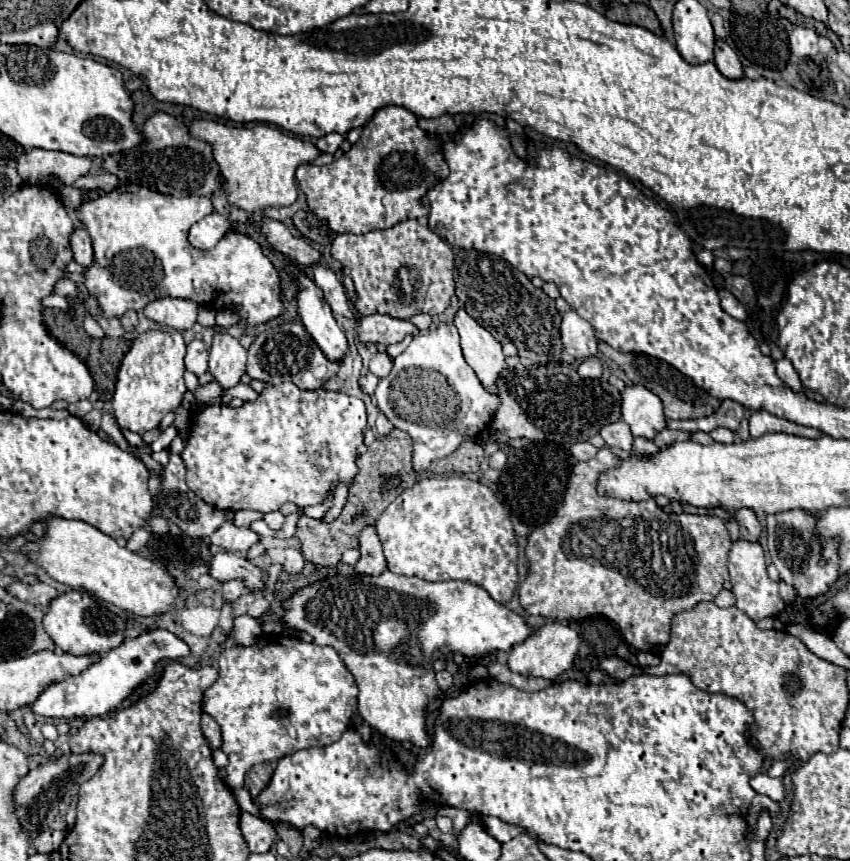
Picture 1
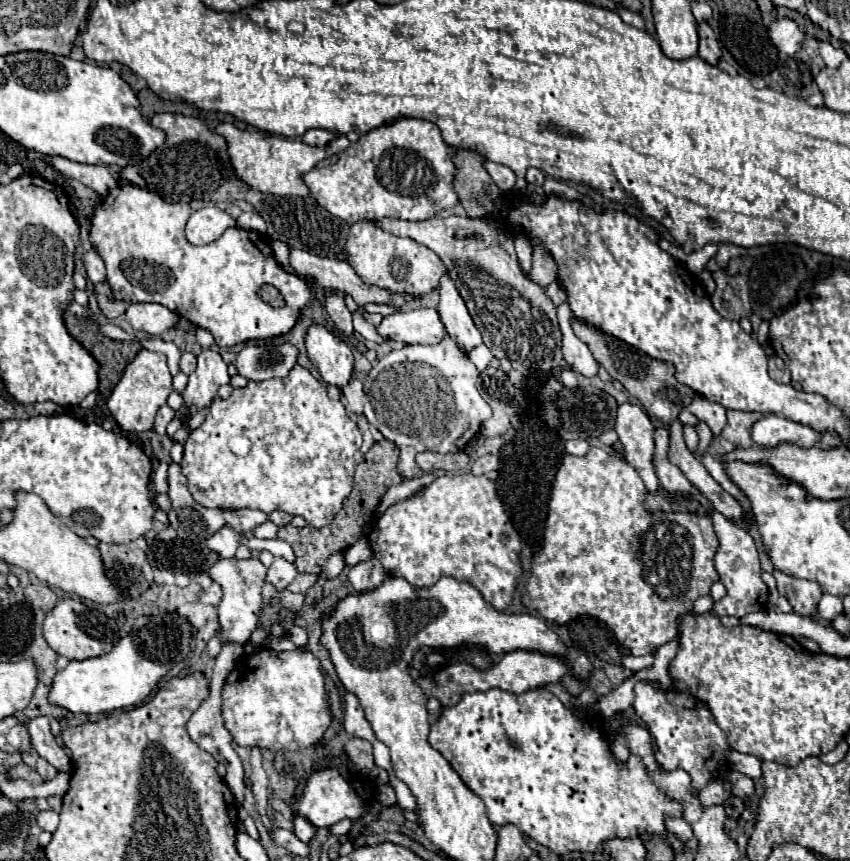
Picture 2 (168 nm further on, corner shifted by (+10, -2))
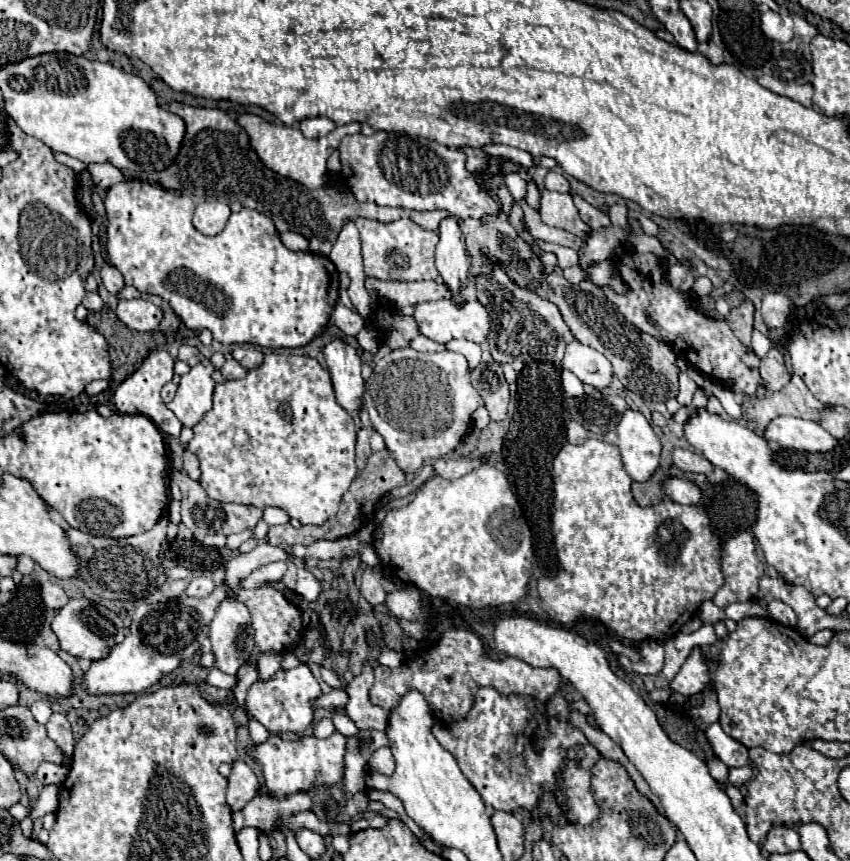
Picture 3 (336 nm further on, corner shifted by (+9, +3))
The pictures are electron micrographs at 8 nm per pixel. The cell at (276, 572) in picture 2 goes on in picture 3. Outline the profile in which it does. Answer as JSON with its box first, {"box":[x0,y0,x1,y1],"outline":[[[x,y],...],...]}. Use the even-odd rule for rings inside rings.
{"box":[241,561,287,589],"outline":[[[275,561],[275,563],[263,565],[261,569],[253,571],[247,579],[241,581],[241,587],[243,589],[257,589],[257,587],[263,587],[263,585],[271,585],[271,583],[281,581],[285,573],[287,573],[287,563]]]}

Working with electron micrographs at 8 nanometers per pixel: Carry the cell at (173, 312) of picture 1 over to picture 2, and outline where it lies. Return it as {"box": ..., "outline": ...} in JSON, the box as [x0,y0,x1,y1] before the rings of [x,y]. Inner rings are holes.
{"box":[126,304,178,334],"outline":[[[130,304],[126,310],[126,320],[134,330],[162,334],[176,324],[178,316],[162,304]]]}

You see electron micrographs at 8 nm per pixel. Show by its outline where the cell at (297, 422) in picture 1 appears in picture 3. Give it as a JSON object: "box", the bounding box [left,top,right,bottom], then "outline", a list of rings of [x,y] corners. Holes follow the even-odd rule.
{"box":[187,353,357,525],"outline":[[[269,353],[265,355],[265,361],[261,367],[253,369],[247,373],[245,379],[239,381],[227,381],[215,387],[213,393],[213,409],[205,413],[205,417],[193,427],[195,437],[187,443],[187,449],[197,455],[199,467],[201,467],[201,477],[199,483],[207,491],[207,495],[215,501],[221,503],[241,503],[241,505],[255,505],[259,509],[265,507],[279,507],[289,513],[289,517],[299,519],[303,525],[323,525],[329,517],[333,517],[341,505],[343,493],[349,489],[351,481],[357,477],[357,467],[355,467],[355,423],[351,415],[337,403],[333,387],[331,387],[331,377],[329,371],[323,369],[317,359],[311,357],[299,357],[299,355],[279,355],[279,353]]]}

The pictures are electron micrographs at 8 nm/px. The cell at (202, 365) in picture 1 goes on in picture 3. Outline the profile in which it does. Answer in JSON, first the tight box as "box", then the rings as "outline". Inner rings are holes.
{"box":[179,345,201,365],"outline":[[[183,345],[181,349],[179,349],[179,359],[183,361],[183,363],[187,363],[187,365],[197,365],[199,361],[201,361],[201,353],[199,353],[199,349],[197,347],[191,347],[191,345]]]}

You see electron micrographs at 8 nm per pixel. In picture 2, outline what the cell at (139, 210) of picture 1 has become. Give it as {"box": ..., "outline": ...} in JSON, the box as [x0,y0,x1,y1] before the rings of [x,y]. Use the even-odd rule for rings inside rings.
{"box":[90,184,312,348],"outline":[[[120,184],[112,194],[100,204],[92,216],[92,230],[90,240],[94,248],[100,252],[106,270],[108,270],[108,282],[112,286],[114,298],[128,300],[128,302],[158,302],[172,310],[174,314],[190,320],[192,324],[206,328],[216,344],[220,348],[230,348],[246,340],[266,340],[274,336],[288,334],[294,324],[298,322],[302,308],[310,306],[312,302],[312,288],[308,282],[296,274],[290,274],[280,268],[276,262],[270,242],[264,236],[258,236],[256,232],[232,226],[228,228],[218,240],[206,246],[192,246],[186,240],[184,226],[188,216],[192,214],[192,208],[184,202],[168,204],[158,194],[152,194],[140,186],[134,184]],[[180,262],[182,262],[182,274],[186,282],[180,282]],[[158,276],[158,282],[156,282]],[[264,284],[272,284],[280,290],[284,296],[284,308],[272,308],[260,298],[260,288]]]}

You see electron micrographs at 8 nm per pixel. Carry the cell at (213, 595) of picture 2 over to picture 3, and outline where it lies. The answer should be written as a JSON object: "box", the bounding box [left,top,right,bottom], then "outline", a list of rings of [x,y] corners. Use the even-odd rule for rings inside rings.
{"box":[187,577,215,597],"outline":[[[197,577],[189,583],[187,587],[187,595],[189,597],[207,597],[209,593],[213,593],[215,583],[209,577]]]}

